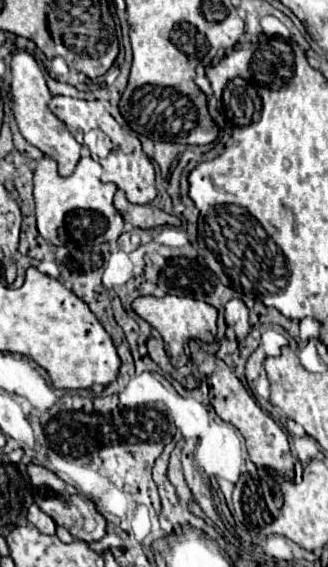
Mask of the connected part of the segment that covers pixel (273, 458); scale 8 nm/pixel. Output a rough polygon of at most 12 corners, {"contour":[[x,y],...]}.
{"contour":[[223,360],[207,362],[211,406],[243,434],[251,462],[293,470],[287,434]]}

